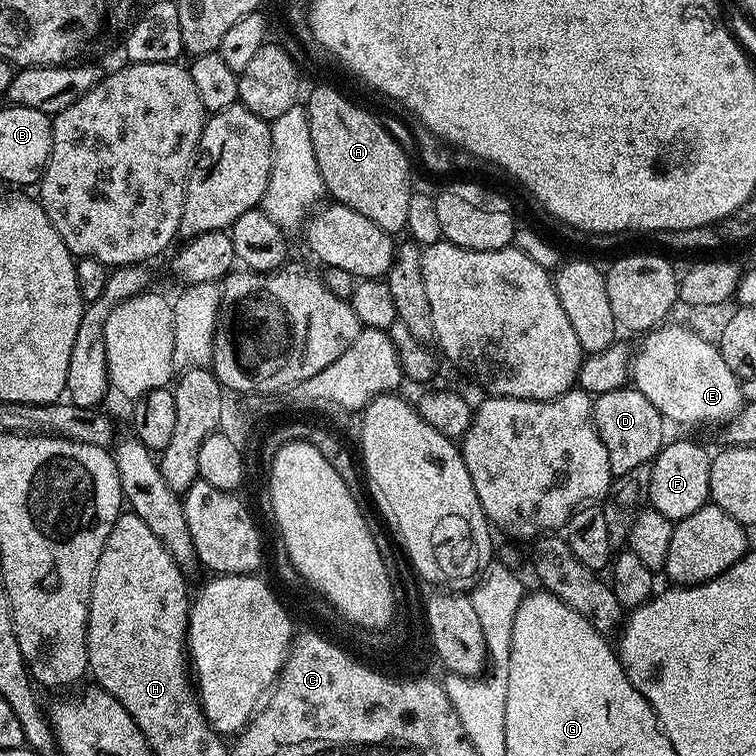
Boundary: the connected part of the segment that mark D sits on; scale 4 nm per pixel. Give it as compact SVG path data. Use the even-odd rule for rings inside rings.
M634 386L606 390L606 394L595 397L592 401L592 421L602 438L602 446L606 446L613 477L624 475L636 466L655 460L666 443L664 417L656 409L654 402L650 402L650 398L646 398L646 394L642 394Z

